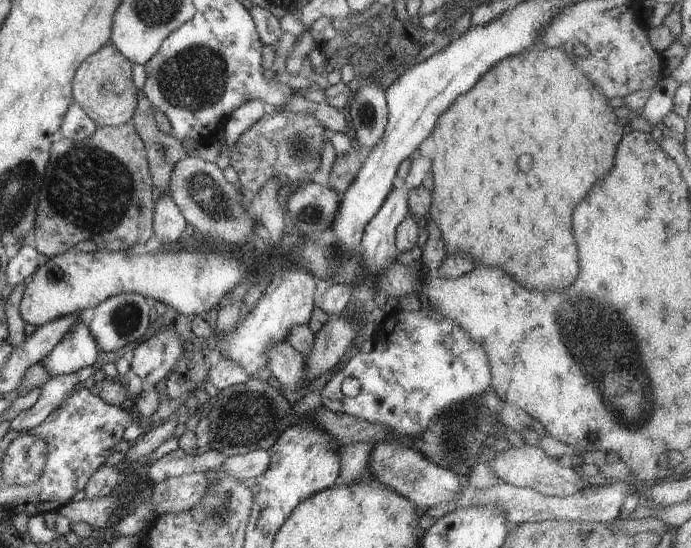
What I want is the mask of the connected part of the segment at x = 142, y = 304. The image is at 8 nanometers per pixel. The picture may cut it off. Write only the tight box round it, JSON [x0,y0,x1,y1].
[88,293,153,352]

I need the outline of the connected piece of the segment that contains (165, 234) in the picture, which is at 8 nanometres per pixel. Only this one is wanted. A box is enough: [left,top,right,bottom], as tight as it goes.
[153,192,188,243]

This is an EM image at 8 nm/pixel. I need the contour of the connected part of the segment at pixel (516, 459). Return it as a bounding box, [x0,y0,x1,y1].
[486,443,589,496]

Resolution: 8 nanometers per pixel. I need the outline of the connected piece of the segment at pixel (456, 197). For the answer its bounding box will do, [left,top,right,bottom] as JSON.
[428,47,624,290]

